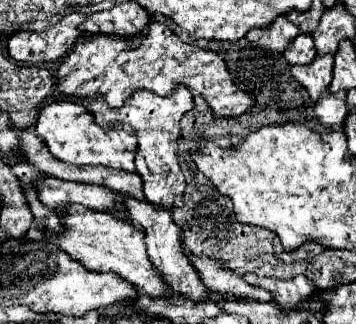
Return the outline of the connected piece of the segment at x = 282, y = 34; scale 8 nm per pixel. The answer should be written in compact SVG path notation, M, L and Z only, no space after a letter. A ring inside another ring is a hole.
M282 16L280 20L274 20L272 28L266 28L266 30L254 28L254 32L248 32L246 38L262 48L282 54L298 34L300 30L286 16Z

